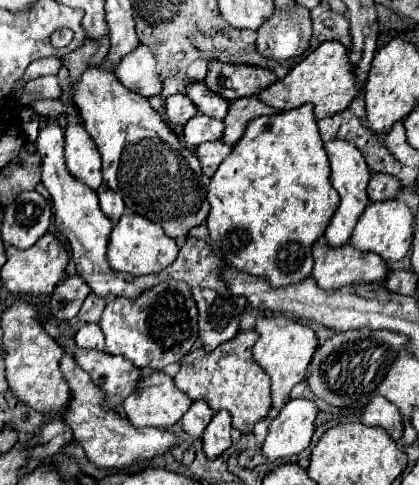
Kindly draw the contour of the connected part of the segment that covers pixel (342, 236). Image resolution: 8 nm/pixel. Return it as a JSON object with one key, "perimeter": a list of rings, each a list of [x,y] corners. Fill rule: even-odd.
{"perimeter":[[[334,139],[334,141],[326,143],[324,149],[326,149],[326,155],[330,159],[330,167],[332,167],[332,171],[330,171],[330,183],[332,183],[332,187],[340,195],[340,207],[336,209],[336,213],[334,213],[328,229],[324,233],[324,241],[328,245],[332,245],[332,247],[342,247],[342,245],[346,245],[350,241],[352,231],[354,231],[360,215],[364,213],[364,209],[370,203],[370,199],[366,195],[366,185],[368,185],[368,179],[370,179],[370,169],[366,167],[366,161],[364,161],[362,153],[354,145],[350,145],[348,141]]]}

